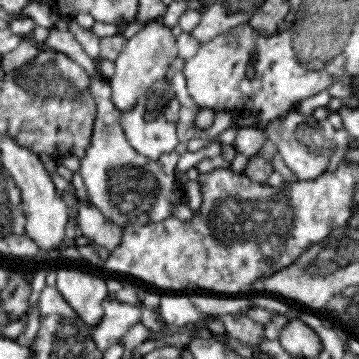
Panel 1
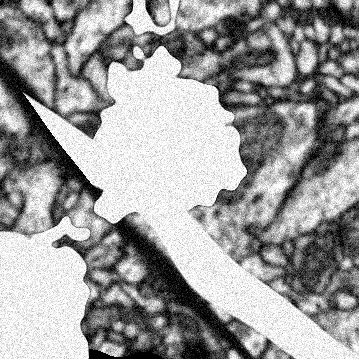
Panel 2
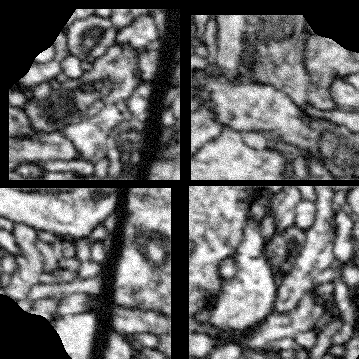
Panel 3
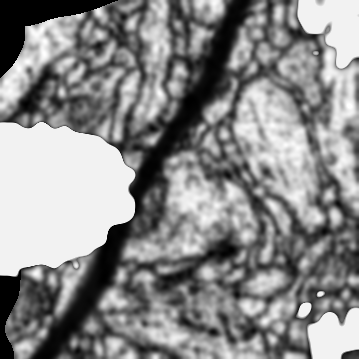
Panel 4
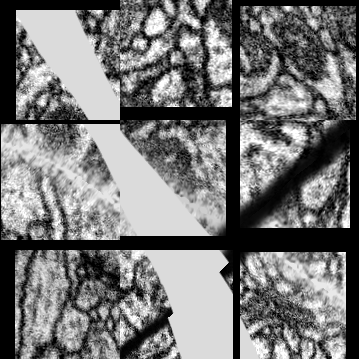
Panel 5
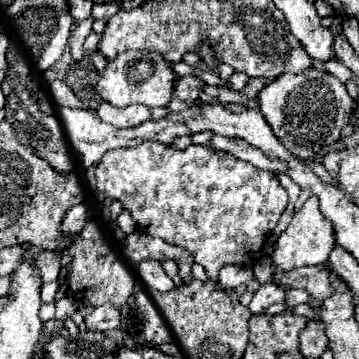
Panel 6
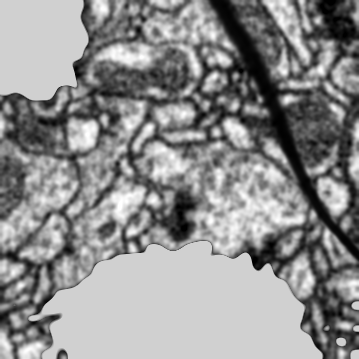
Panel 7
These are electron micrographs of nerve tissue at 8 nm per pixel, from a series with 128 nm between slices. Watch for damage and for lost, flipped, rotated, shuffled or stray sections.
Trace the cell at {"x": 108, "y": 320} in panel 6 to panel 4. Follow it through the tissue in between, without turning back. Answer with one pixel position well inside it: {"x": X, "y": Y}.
{"x": 251, "y": 307}

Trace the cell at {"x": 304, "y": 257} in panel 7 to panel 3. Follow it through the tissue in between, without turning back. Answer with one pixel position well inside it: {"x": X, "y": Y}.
{"x": 76, "y": 340}

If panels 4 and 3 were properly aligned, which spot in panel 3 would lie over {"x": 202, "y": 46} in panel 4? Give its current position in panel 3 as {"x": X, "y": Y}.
{"x": 65, "y": 111}

